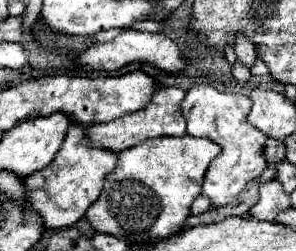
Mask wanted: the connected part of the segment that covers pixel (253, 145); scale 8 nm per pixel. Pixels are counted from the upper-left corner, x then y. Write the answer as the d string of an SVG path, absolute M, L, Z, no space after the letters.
M197 84L185 94L181 110L187 120L189 136L209 138L221 146L219 156L209 164L205 172L201 194L211 200L211 208L223 208L227 204L233 204L243 188L267 168L267 160L263 154L267 136L247 120L247 114L251 110L251 98L243 94L219 92L211 84Z

